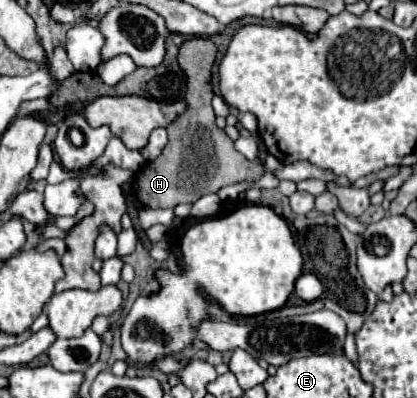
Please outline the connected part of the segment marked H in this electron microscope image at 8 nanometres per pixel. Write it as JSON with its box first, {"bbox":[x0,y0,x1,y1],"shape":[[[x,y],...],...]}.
{"bbox":[135,38,265,208],"shape":[[[207,38],[185,40],[179,48],[179,66],[187,76],[185,100],[189,108],[167,126],[169,142],[161,156],[153,162],[147,162],[135,178],[135,194],[143,206],[173,208],[175,204],[193,204],[203,194],[217,192],[219,188],[237,182],[255,182],[265,172],[261,164],[251,162],[243,154],[239,154],[233,140],[215,124],[211,106],[211,68],[215,62],[215,54],[217,46]]]}

